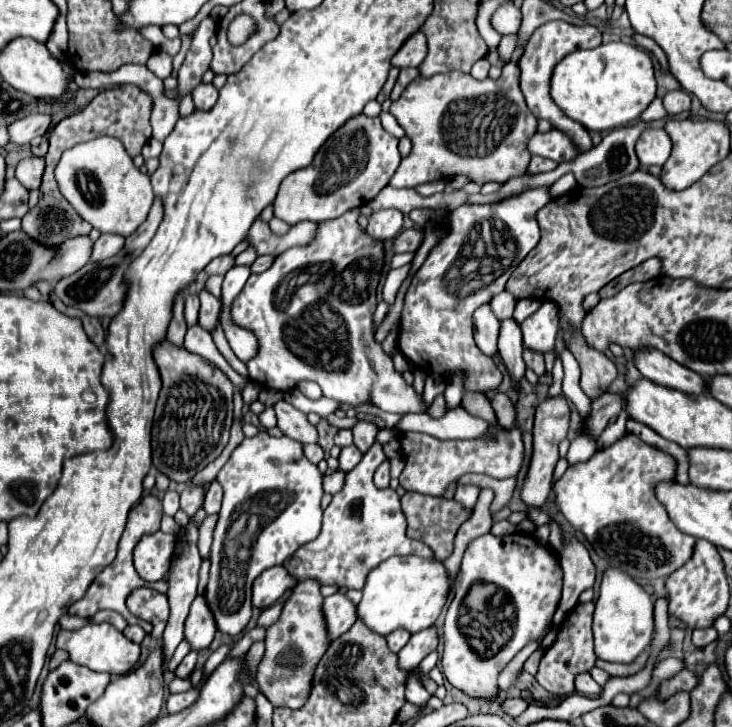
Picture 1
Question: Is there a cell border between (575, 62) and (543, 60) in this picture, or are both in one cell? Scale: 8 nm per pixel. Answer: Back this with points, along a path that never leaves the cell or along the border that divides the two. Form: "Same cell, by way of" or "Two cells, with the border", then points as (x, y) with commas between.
Two cells, with the border (567, 117), (563, 114), (562, 110), (559, 110), (558, 106), (555, 106), (554, 101), (550, 97), (551, 72), (571, 52), (593, 49), (603, 42)

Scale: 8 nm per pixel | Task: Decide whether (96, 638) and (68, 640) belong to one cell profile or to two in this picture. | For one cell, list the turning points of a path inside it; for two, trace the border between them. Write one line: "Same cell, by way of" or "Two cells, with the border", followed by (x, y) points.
Same cell, by way of (83, 645)

